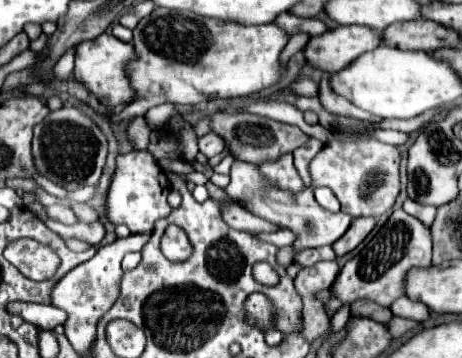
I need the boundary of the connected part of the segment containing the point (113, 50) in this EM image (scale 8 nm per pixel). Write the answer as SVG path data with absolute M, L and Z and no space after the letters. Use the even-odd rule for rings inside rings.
M105 32L103 36L97 36L95 40L89 40L89 42L81 42L77 46L73 76L75 76L77 82L85 84L87 90L97 94L103 104L109 106L107 114L111 116L113 106L127 104L127 102L135 100L135 88L131 86L131 80L129 80L129 74L127 74L127 64L133 62L133 60L137 60L133 44L121 42L113 34Z

